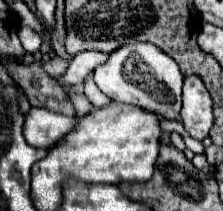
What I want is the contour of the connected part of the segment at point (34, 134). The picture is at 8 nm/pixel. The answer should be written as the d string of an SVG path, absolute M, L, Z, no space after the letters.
M31 108L25 116L25 140L35 148L53 148L77 126L73 116L63 116L45 108Z

